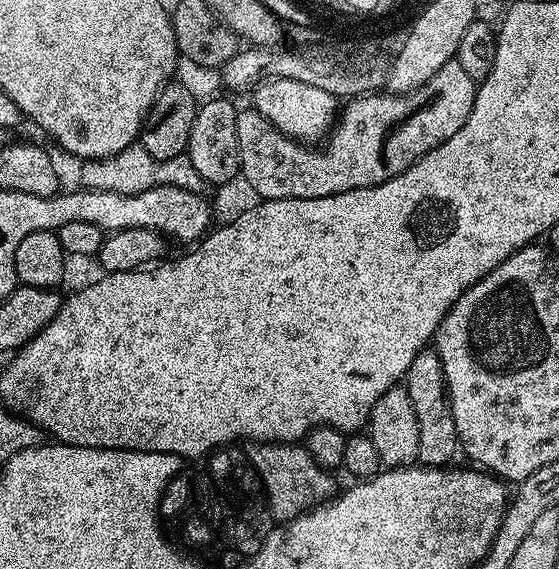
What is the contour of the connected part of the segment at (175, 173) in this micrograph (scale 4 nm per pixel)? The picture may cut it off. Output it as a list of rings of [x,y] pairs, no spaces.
[[[135,142],[103,160],[87,160],[81,165],[82,180],[92,192],[115,192],[116,194],[140,194],[149,188],[159,188],[161,184],[171,184],[177,188],[187,188],[189,192],[202,192],[204,181],[192,166],[189,156],[183,154],[171,160],[157,160]]]

